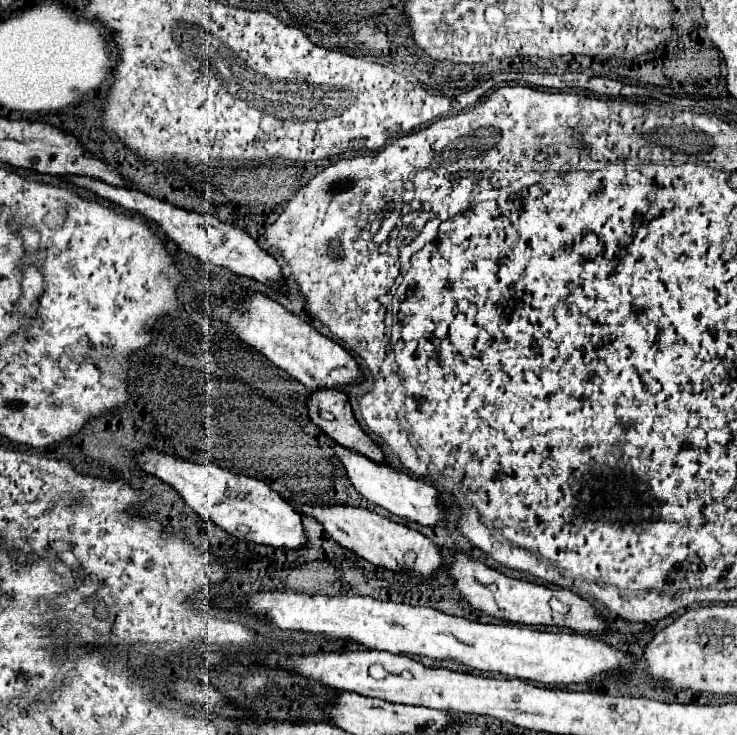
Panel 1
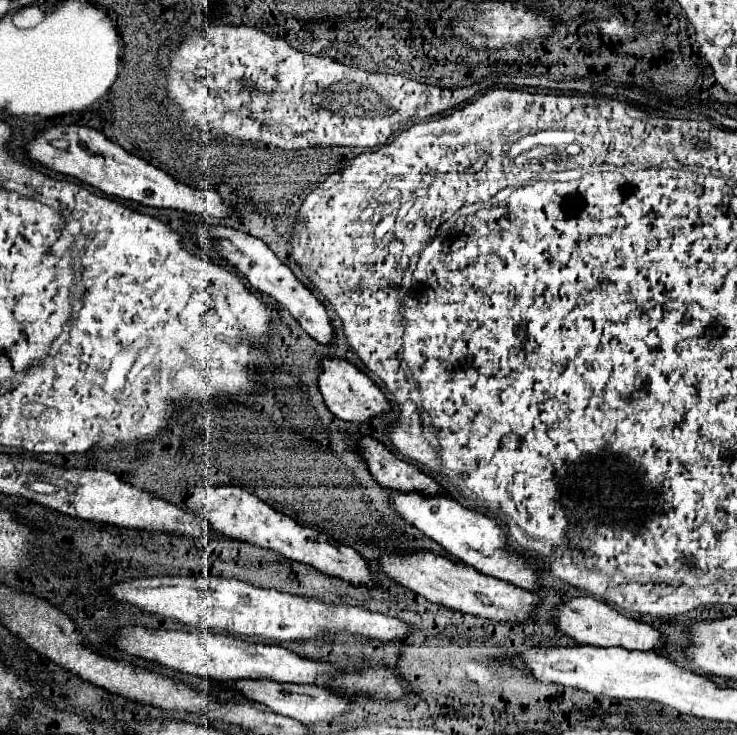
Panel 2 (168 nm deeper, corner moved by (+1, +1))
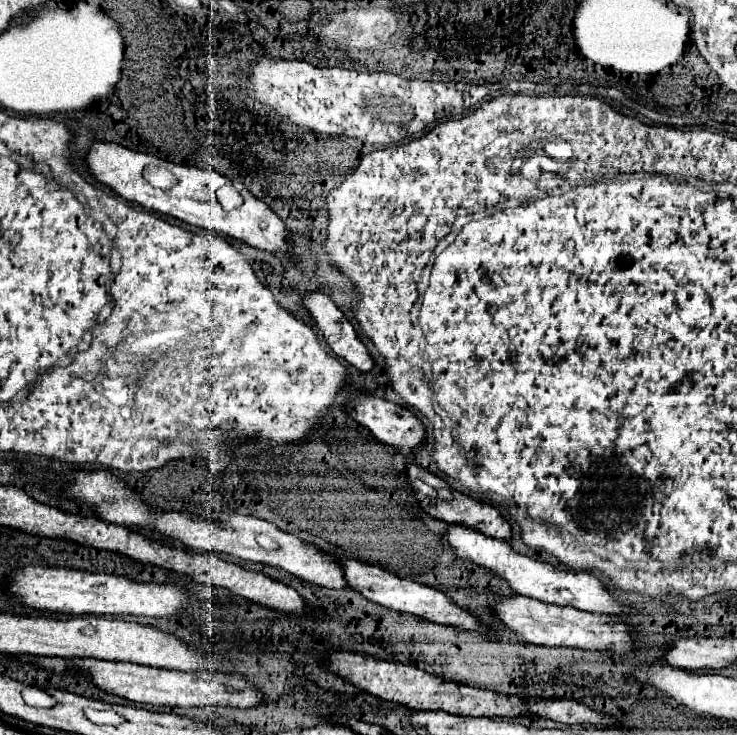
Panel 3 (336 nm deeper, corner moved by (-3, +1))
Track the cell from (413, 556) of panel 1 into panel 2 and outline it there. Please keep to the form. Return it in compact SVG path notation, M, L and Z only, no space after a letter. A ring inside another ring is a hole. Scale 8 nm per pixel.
M413 553L413 555L385 555L379 559L381 571L385 571L391 579L399 581L407 589L415 591L417 595L425 597L427 601L453 609L453 611L463 611L469 615L485 617L491 621L507 621L507 623L525 623L527 619L535 617L535 607L541 603L541 599L535 593L529 593L525 589L517 589L515 585L509 585L505 581L487 577L471 569L469 565L463 563L451 563L445 557L437 557L433 553Z

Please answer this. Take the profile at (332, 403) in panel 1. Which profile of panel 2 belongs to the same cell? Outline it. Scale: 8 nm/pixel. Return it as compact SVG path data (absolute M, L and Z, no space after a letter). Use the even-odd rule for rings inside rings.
M361 437L359 447L373 479L379 485L401 493L423 493L427 497L447 495L447 491L433 477L419 471L415 465L397 459L385 445L375 441L373 437Z

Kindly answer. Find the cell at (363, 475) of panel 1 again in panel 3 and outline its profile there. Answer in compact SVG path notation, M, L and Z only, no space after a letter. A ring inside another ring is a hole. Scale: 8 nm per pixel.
M445 523L445 537L449 541L449 547L453 549L453 553L461 559L471 561L473 565L485 569L487 573L491 573L497 579L503 579L505 583L509 583L509 587L517 593L517 595L525 595L525 597L533 597L545 603L553 603L553 605L571 605L575 609L581 611L589 611L589 613L609 613L609 615L625 615L629 613L629 607L625 607L621 601L615 601L607 589L603 589L601 581L585 571L575 573L569 569L559 569L547 561L541 559L533 559L527 555L517 553L509 541L505 539L495 539L489 537L473 527L467 527L463 523Z

